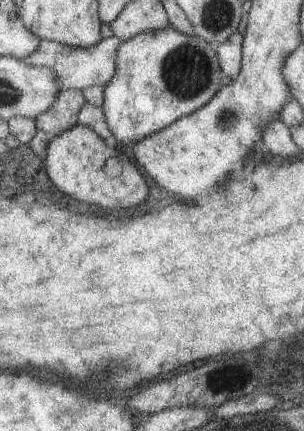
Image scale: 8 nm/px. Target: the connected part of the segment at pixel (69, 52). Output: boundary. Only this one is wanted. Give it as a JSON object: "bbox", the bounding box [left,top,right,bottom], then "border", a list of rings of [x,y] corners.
{"bbox":[23,35,122,91],"border":[[[113,35],[101,40],[96,46],[76,48],[61,44],[61,42],[41,39],[39,46],[35,48],[35,52],[31,52],[30,56],[23,58],[23,62],[37,68],[49,68],[55,74],[55,80],[59,82],[59,88],[62,89],[83,91],[91,86],[104,87],[115,74],[117,49],[122,42],[122,40]]]}

